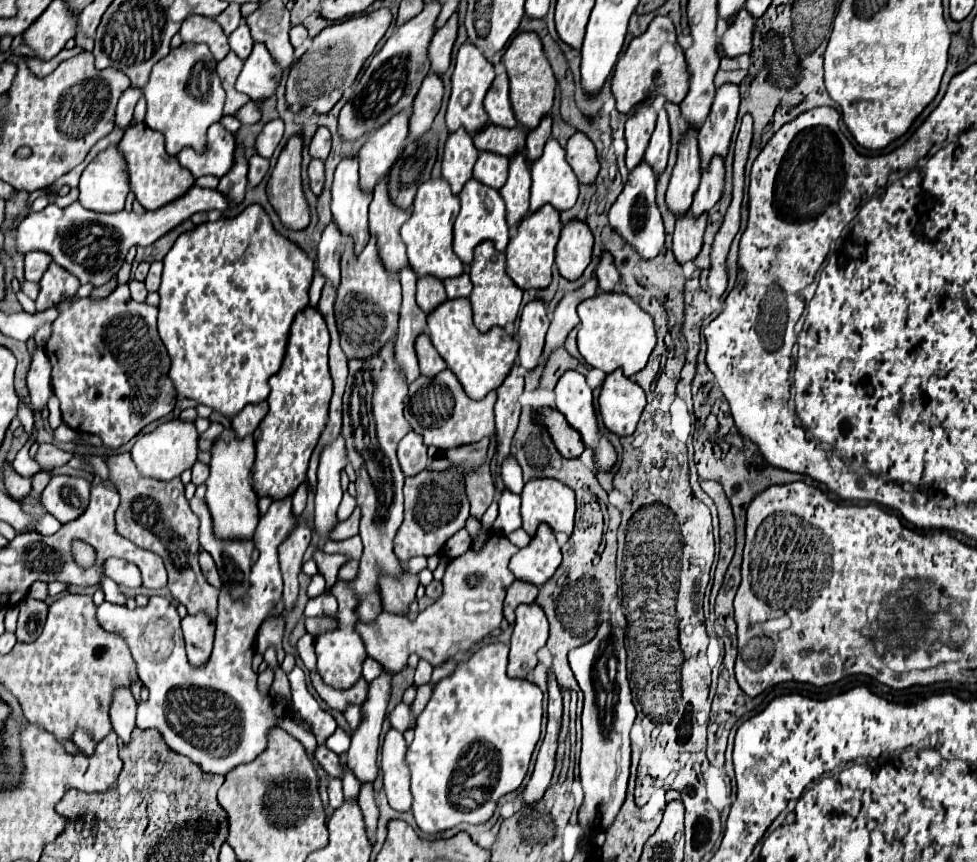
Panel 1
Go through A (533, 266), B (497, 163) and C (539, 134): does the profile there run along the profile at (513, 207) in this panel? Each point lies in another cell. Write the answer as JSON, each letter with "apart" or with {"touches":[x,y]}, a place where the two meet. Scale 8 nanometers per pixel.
{"A":{"touches":[519,222]},"B":{"touches":[507,174]},"C":{"touches":[525,158]}}

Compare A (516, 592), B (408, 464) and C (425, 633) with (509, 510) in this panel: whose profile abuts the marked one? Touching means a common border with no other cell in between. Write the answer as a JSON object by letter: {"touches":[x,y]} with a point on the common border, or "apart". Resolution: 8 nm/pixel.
{"A":"apart","B":"apart","C":{"touches":[500,533]}}

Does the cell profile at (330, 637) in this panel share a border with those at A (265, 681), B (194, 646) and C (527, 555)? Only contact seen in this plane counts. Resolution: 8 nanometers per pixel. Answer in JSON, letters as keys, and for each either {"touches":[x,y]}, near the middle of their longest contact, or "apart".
{"A":"apart","B":"apart","C":"apart"}

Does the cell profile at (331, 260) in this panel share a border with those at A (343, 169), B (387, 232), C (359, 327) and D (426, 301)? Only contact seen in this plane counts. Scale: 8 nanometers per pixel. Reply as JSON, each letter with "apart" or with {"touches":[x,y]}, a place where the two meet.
{"A":{"touches":[338,228]},"B":"apart","C":{"touches":[340,261]},"D":"apart"}

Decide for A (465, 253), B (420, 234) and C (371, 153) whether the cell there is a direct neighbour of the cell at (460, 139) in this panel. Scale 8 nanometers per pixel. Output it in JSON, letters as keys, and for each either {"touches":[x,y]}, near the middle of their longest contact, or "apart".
{"A":{"touches":[464,185]},"B":{"touches":[450,187]},"C":"apart"}

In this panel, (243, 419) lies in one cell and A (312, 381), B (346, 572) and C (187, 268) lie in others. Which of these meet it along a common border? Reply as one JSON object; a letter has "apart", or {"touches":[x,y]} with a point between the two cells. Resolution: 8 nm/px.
{"A":{"touches":[263,418]},"B":"apart","C":{"touches":[249,404]}}

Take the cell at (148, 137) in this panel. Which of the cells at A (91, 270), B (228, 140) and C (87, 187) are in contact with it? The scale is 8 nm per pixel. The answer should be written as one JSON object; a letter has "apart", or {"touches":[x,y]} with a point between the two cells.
{"A":{"touches":[172,201]},"B":{"touches":[185,168]},"C":{"touches":[126,164]}}

